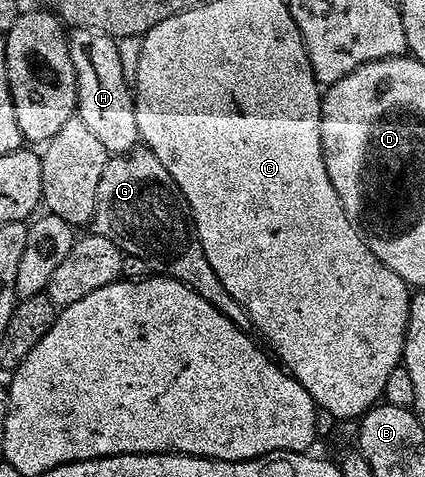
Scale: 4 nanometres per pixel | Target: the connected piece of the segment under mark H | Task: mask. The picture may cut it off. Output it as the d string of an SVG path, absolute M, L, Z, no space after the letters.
M74 27L68 33L72 67L76 67L78 108L76 116L104 143L107 154L129 153L139 148L140 138L136 127L134 93L131 82L124 79L124 67L120 67L118 42L109 33L98 29Z

